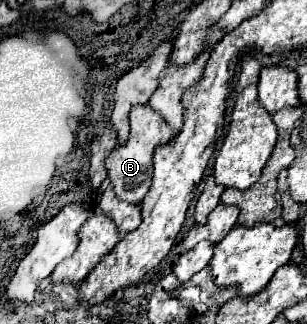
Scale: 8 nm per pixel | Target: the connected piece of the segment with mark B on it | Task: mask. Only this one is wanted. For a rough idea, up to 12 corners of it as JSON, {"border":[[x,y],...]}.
{"border":[[151,105],[131,109],[131,133],[107,157],[117,197],[139,203],[153,151],[173,129]]}

